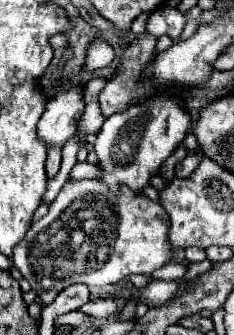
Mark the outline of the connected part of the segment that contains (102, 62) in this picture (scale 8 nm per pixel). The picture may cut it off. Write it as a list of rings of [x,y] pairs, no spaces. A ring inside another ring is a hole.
[[[94,39],[88,53],[86,53],[86,69],[90,71],[96,71],[96,69],[102,69],[102,67],[108,67],[110,63],[114,61],[114,51],[112,47],[102,41],[102,39]]]

